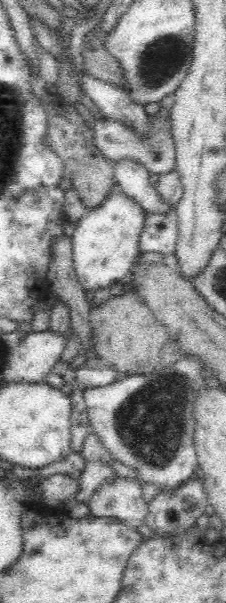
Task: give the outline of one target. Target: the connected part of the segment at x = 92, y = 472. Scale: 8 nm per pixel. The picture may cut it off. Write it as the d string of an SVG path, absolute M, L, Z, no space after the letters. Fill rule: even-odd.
M99 460L85 462L79 480L80 489L75 494L75 499L88 506L95 491L104 487L104 484L114 481L117 477L111 466L101 463Z

